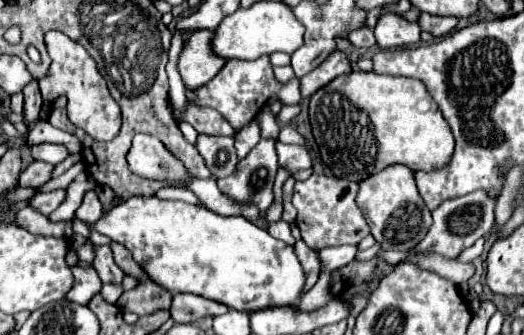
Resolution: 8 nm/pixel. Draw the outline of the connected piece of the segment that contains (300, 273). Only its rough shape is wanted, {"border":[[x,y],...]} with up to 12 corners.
{"border":[[148,196],[90,228],[172,294],[296,306],[294,246],[244,216]]}

